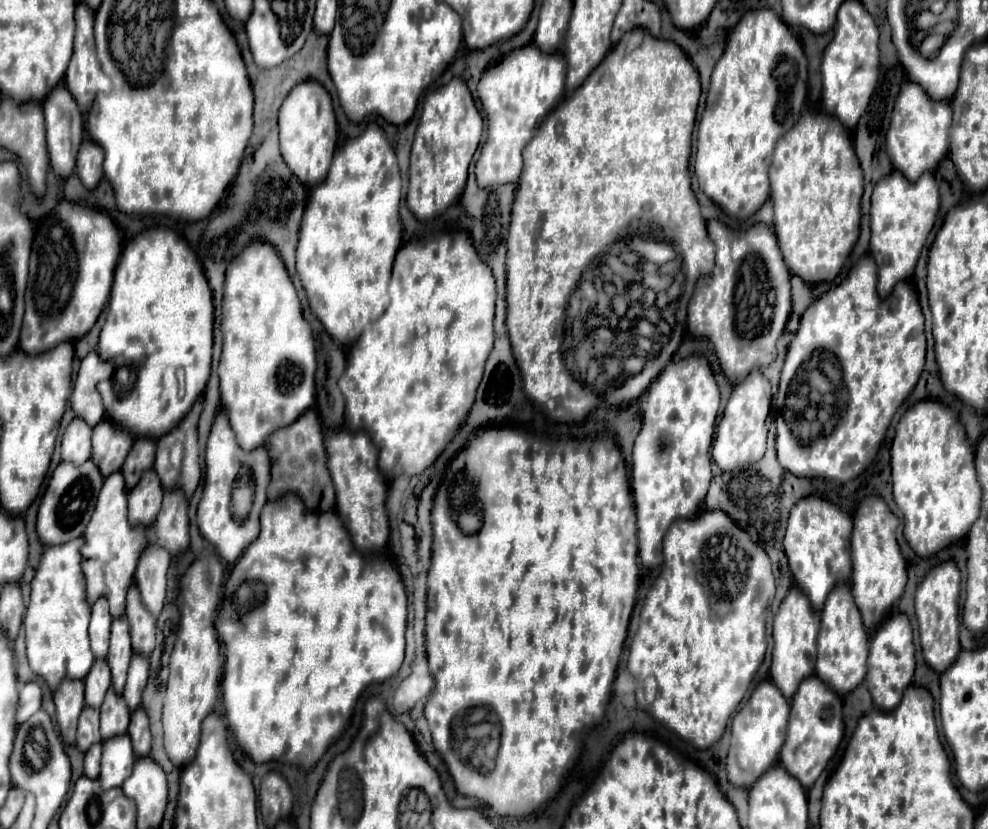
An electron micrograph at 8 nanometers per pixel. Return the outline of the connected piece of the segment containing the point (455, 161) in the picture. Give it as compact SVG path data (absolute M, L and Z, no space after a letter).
M460 78L450 80L450 84L426 96L412 144L410 186L406 196L408 210L416 216L416 220L432 220L450 204L458 202L466 186L468 166L480 146L482 128L482 116L474 106L468 86Z

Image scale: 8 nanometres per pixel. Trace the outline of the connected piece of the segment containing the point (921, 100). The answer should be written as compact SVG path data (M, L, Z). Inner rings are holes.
M910 82L898 94L892 122L886 132L886 152L892 160L892 166L900 170L908 180L918 180L924 172L934 170L938 162L948 154L952 126L952 108L948 102L936 102L926 96L926 92Z

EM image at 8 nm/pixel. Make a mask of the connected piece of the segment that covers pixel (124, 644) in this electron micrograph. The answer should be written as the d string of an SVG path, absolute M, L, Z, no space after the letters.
M116 618L112 622L112 636L110 636L110 652L108 652L108 666L112 672L112 688L120 696L126 684L126 672L132 658L132 646L128 636L128 622L126 618Z

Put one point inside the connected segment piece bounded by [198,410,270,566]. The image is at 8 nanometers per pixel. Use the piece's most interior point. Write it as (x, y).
(229, 534)

